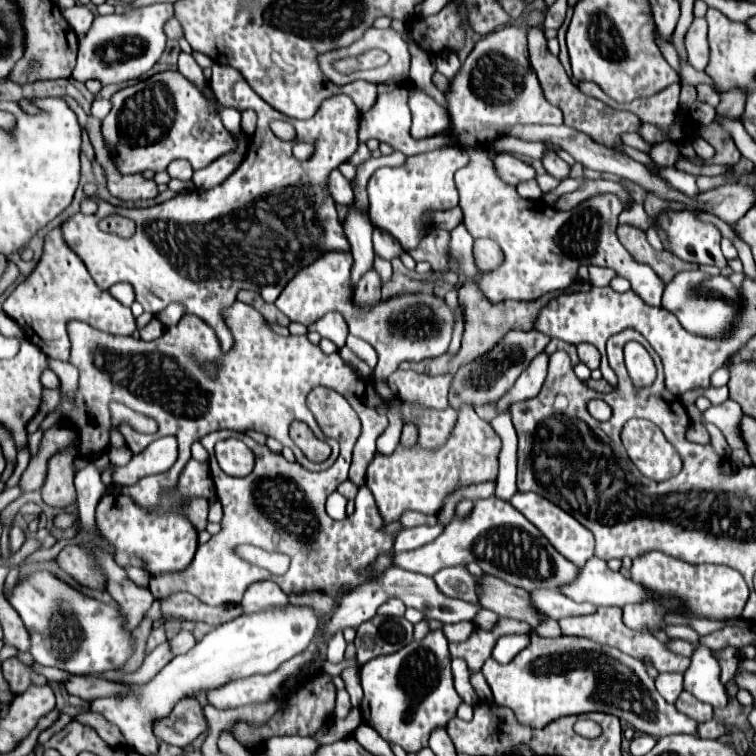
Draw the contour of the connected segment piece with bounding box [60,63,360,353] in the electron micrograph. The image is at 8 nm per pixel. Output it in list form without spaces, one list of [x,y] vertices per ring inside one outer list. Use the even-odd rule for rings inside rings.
[[[212,65],[210,89],[214,97],[224,105],[236,105],[240,111],[254,109],[258,113],[258,129],[248,143],[248,153],[238,171],[228,177],[222,185],[208,189],[208,191],[188,191],[180,193],[160,205],[154,207],[114,207],[104,199],[98,199],[98,211],[94,215],[76,213],[68,221],[60,225],[62,239],[66,245],[84,261],[90,269],[92,279],[100,289],[110,289],[118,281],[126,281],[136,291],[136,301],[144,307],[146,313],[158,315],[170,303],[180,303],[186,315],[200,317],[206,325],[210,325],[220,341],[221,351],[230,351],[234,345],[234,337],[228,325],[224,323],[222,311],[226,311],[236,300],[236,293],[240,289],[252,289],[262,295],[266,303],[274,303],[284,285],[300,271],[304,265],[312,263],[324,251],[340,249],[348,251],[350,245],[344,237],[342,223],[338,221],[338,213],[334,207],[334,199],[328,195],[328,173],[336,169],[340,163],[348,161],[358,147],[358,111],[344,111],[344,105],[320,105],[316,115],[306,121],[298,119],[284,119],[282,113],[272,109],[264,99],[260,99],[246,79],[230,65]],[[272,119],[284,119],[294,125],[298,141],[308,141],[316,145],[314,155],[308,161],[296,161],[292,155],[292,141],[278,139],[272,129]],[[110,213],[120,213],[136,221],[138,229],[134,237],[124,239],[114,233],[104,233],[98,229],[98,221]]]

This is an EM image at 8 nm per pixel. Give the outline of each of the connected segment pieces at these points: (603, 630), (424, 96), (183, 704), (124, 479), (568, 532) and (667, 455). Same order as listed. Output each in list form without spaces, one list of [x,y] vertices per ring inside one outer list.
[[[600,607],[594,615],[586,615],[586,617],[568,617],[568,619],[560,619],[558,621],[560,627],[562,627],[562,633],[564,635],[576,635],[576,637],[586,637],[586,639],[592,639],[596,643],[602,643],[602,645],[610,645],[610,647],[616,647],[636,659],[644,659],[648,657],[654,667],[658,671],[674,671],[674,673],[684,673],[690,665],[690,659],[688,657],[682,657],[682,655],[674,655],[670,653],[662,641],[654,639],[652,635],[648,633],[636,633],[632,629],[628,629],[624,623],[622,623],[622,611],[616,609],[616,607]]]
[[[412,87],[408,91],[408,105],[412,111],[412,137],[422,139],[448,127],[448,113],[426,91],[422,91],[420,87]]]
[[[184,697],[174,705],[172,713],[156,721],[152,729],[160,741],[186,747],[208,729],[208,723],[200,701],[196,697]]]
[[[164,437],[164,439],[150,443],[142,453],[134,455],[128,465],[116,467],[110,463],[110,465],[106,465],[106,469],[112,471],[112,481],[116,485],[128,487],[128,485],[138,483],[142,477],[146,477],[150,473],[168,471],[176,461],[176,453],[178,453],[176,439]]]
[[[518,491],[518,493],[510,499],[510,503],[512,503],[530,523],[534,523],[534,525],[540,529],[540,533],[550,541],[550,545],[552,545],[560,555],[564,555],[564,557],[566,557],[568,561],[572,561],[576,567],[584,565],[584,561],[594,555],[594,535],[592,535],[584,525],[580,525],[570,513],[566,513],[564,509],[560,509],[560,507],[554,505],[552,501],[540,497],[538,493],[532,493],[532,491],[528,491],[528,493],[520,493],[520,491]]]
[[[630,419],[622,433],[622,445],[642,475],[666,481],[680,471],[680,457],[672,445],[658,445],[658,439],[642,439],[642,419]]]

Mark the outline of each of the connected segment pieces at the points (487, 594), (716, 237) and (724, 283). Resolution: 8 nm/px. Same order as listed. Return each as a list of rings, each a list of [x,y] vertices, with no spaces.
[[[490,575],[480,577],[480,605],[484,605],[486,609],[492,609],[500,617],[524,621],[532,629],[536,629],[540,623],[548,619],[544,613],[540,613],[534,607],[530,591],[508,585]]]
[[[688,209],[660,215],[660,225],[668,233],[676,257],[696,265],[726,267],[726,259],[720,251],[722,235],[716,225],[698,221]]]
[[[702,271],[678,273],[666,287],[662,295],[662,307],[678,317],[684,329],[704,337],[722,337],[736,321],[736,311],[740,309],[738,289],[722,275],[708,277]]]

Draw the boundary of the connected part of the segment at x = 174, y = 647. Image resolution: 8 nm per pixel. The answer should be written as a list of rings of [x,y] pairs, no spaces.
[[[180,631],[170,643],[170,653],[176,657],[176,655],[182,655],[182,653],[188,653],[194,645],[196,645],[196,639],[190,631]]]

